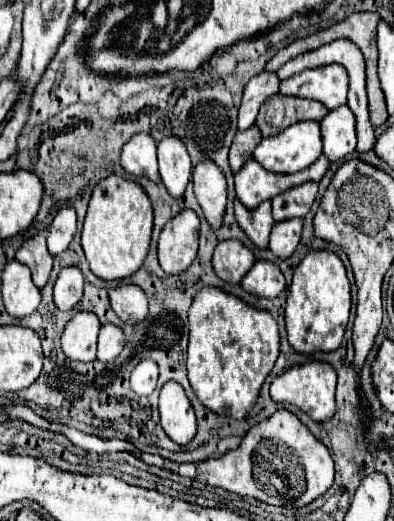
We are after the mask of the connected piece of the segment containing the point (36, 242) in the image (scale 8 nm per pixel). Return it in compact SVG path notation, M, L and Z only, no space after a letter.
M46 230L38 232L36 236L32 236L30 240L26 240L22 244L22 248L18 250L18 256L16 256L18 262L26 264L32 270L32 278L38 288L46 286L48 276L52 272L52 264L54 264L54 256L48 252L46 238L48 238Z

